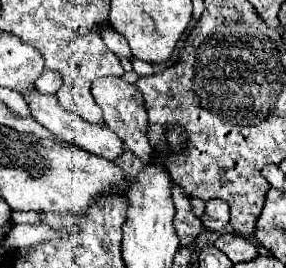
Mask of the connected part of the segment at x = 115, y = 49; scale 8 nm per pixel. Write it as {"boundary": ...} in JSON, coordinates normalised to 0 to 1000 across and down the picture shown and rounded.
{"boundary":[[[357,101],[357,108],[350,108],[350,131],[357,131],[371,175],[378,175],[406,213],[420,213],[420,220],[434,213],[434,220],[448,220],[448,228],[462,220],[462,190],[455,190],[441,146],[434,146],[427,131],[413,131],[413,116],[399,116],[392,101]]]}

